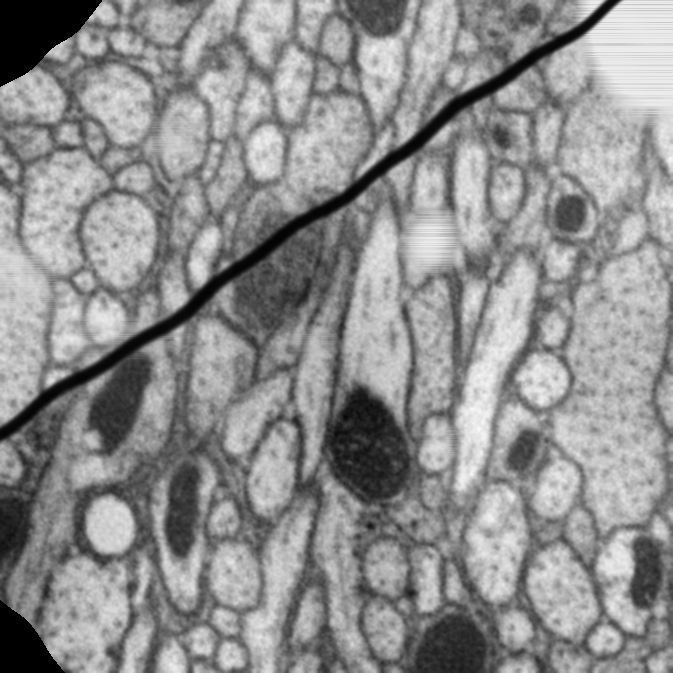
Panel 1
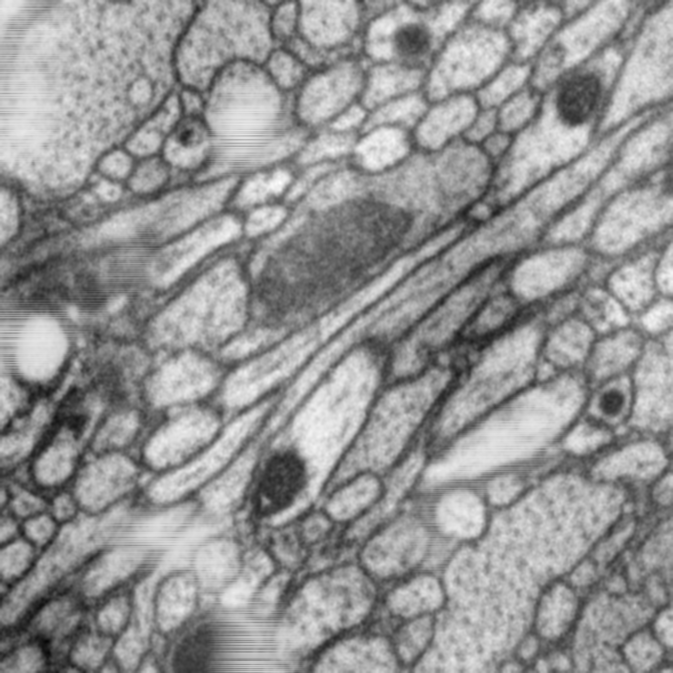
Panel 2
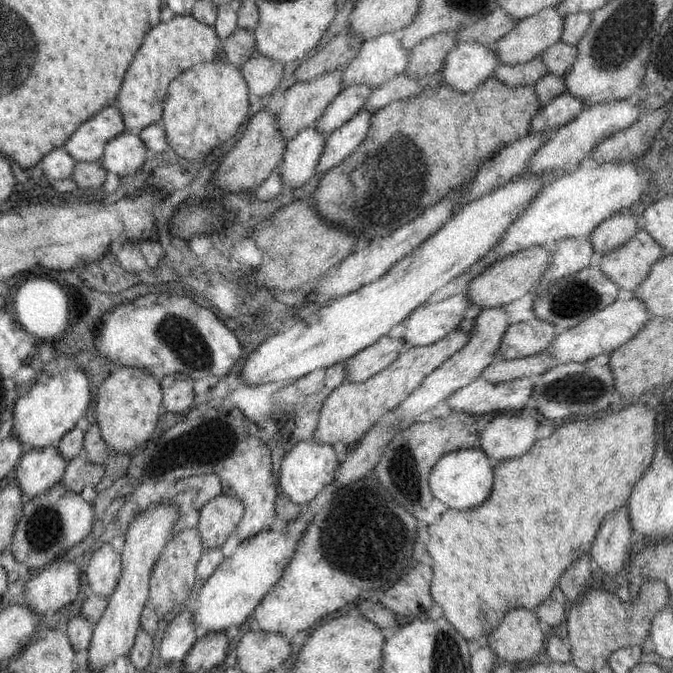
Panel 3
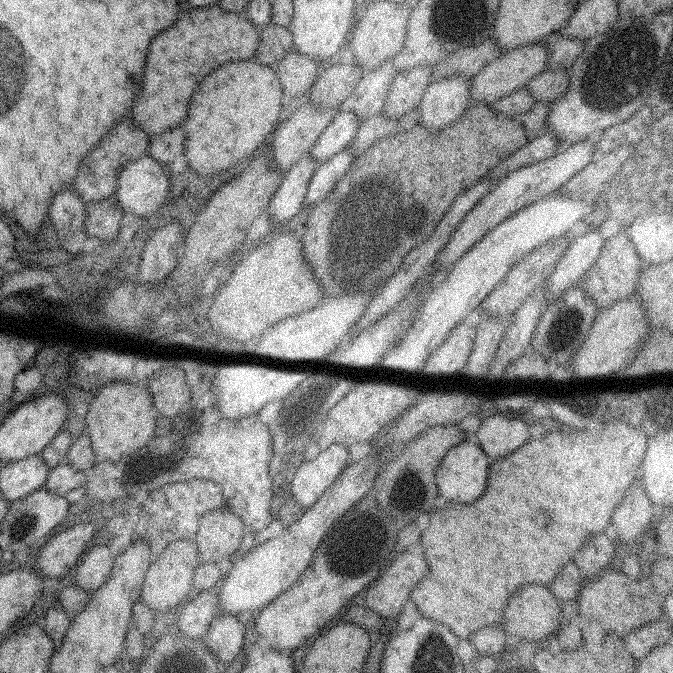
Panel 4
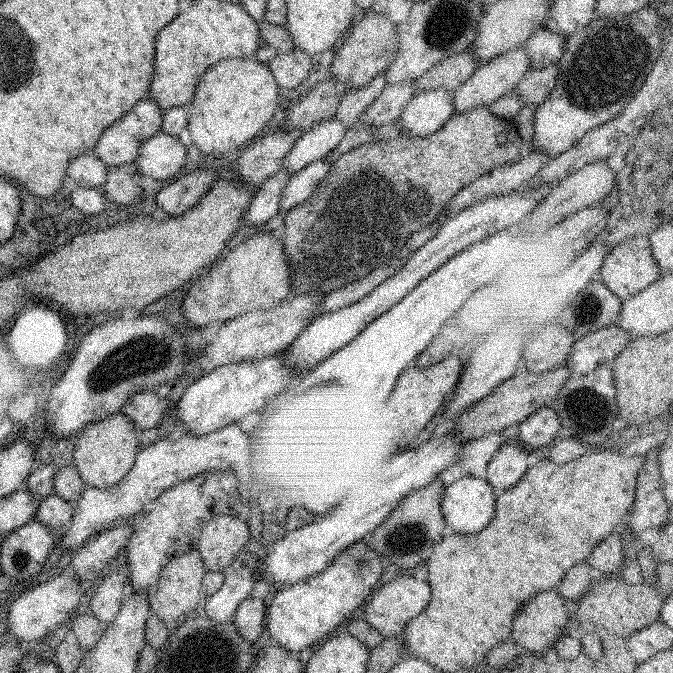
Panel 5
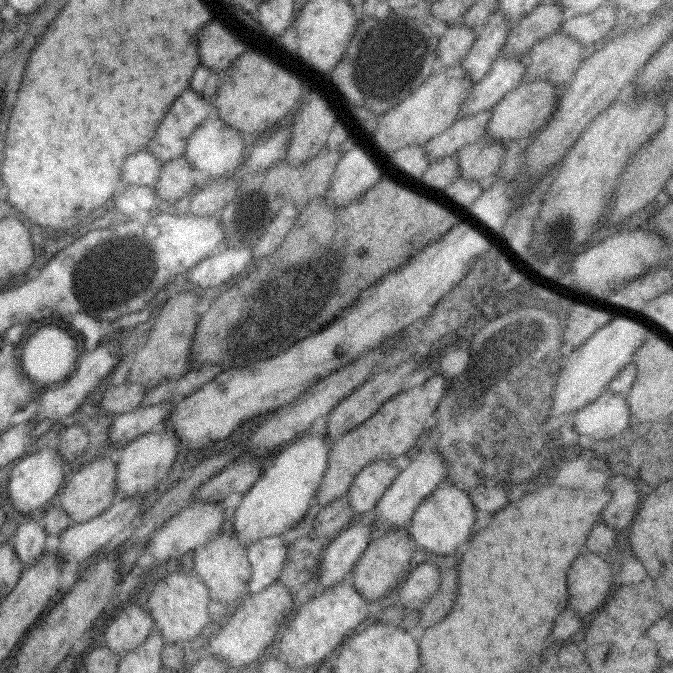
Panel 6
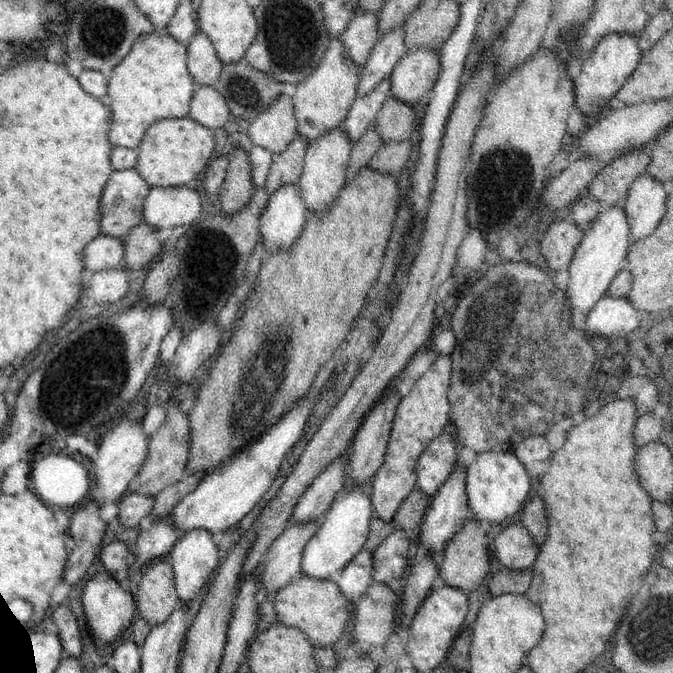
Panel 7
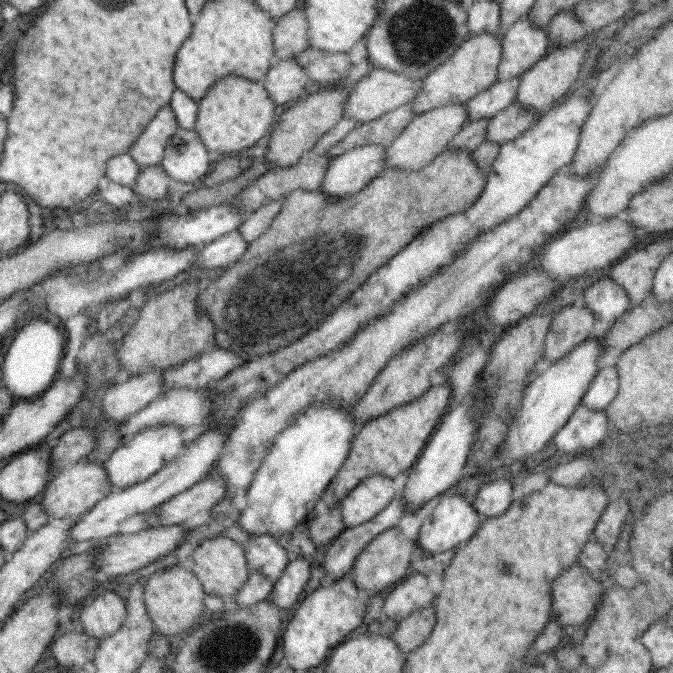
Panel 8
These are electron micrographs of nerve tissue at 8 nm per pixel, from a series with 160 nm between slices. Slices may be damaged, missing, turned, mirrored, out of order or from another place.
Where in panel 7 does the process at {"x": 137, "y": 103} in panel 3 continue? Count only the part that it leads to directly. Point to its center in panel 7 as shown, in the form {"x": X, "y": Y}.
{"x": 149, "y": 86}

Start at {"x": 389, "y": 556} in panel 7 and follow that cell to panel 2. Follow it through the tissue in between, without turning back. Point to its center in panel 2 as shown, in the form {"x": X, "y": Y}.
{"x": 265, "y": 604}

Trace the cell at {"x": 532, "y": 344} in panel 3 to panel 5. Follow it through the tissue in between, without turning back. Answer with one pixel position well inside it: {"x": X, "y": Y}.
{"x": 549, "y": 347}

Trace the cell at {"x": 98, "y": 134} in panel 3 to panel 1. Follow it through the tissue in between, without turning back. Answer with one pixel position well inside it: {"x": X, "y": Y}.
{"x": 68, "y": 340}

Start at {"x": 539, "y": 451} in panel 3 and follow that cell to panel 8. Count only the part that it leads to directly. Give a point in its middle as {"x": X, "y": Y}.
{"x": 495, "y": 598}

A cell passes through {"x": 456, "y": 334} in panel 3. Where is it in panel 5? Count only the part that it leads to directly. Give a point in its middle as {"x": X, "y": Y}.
{"x": 419, "y": 393}

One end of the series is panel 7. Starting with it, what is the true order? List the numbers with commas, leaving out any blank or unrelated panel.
7, 6, 8, 2, 1, 5, 4, 3

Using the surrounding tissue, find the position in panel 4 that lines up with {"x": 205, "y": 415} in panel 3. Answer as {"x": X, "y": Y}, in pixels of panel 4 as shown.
{"x": 205, "y": 419}

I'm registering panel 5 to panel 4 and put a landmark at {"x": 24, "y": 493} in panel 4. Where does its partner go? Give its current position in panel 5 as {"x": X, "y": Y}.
{"x": 22, "y": 517}

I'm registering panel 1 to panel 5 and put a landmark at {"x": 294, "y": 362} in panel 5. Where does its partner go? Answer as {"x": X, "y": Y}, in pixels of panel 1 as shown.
{"x": 313, "y": 372}

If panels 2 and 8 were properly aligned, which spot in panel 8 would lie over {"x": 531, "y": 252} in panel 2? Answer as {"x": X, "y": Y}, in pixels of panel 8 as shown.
{"x": 532, "y": 245}

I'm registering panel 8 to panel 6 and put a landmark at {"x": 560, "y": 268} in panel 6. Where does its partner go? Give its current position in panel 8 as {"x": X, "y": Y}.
{"x": 569, "y": 240}

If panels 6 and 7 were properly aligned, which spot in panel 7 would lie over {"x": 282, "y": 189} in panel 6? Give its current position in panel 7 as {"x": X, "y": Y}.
{"x": 240, "y": 215}

